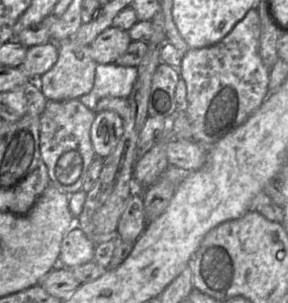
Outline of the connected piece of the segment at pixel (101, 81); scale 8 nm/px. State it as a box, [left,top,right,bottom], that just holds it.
[79,64,138,111]

